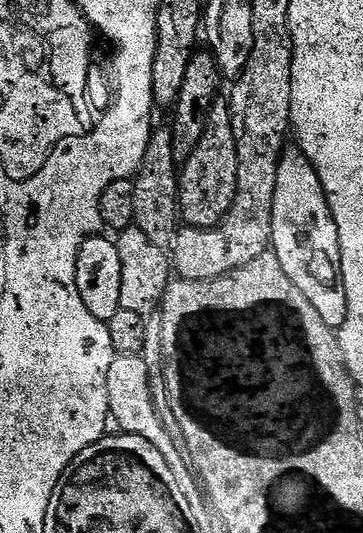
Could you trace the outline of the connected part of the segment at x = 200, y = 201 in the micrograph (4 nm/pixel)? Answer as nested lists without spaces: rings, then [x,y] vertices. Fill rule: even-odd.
[[[217,102],[210,114],[210,127],[198,150],[182,166],[180,178],[180,215],[189,228],[214,228],[222,223],[236,197],[238,186],[238,150],[232,133],[229,105]]]

